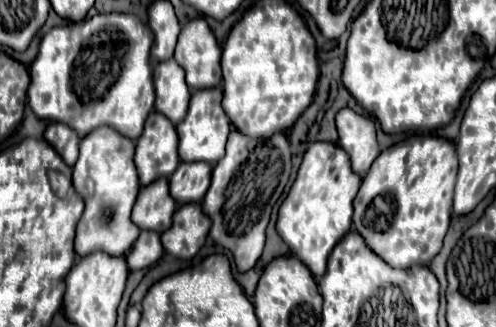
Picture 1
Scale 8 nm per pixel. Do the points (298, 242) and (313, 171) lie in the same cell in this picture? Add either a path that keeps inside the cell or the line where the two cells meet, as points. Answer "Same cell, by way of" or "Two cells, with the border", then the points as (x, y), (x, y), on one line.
Same cell, by way of (288, 227), (297, 217)

